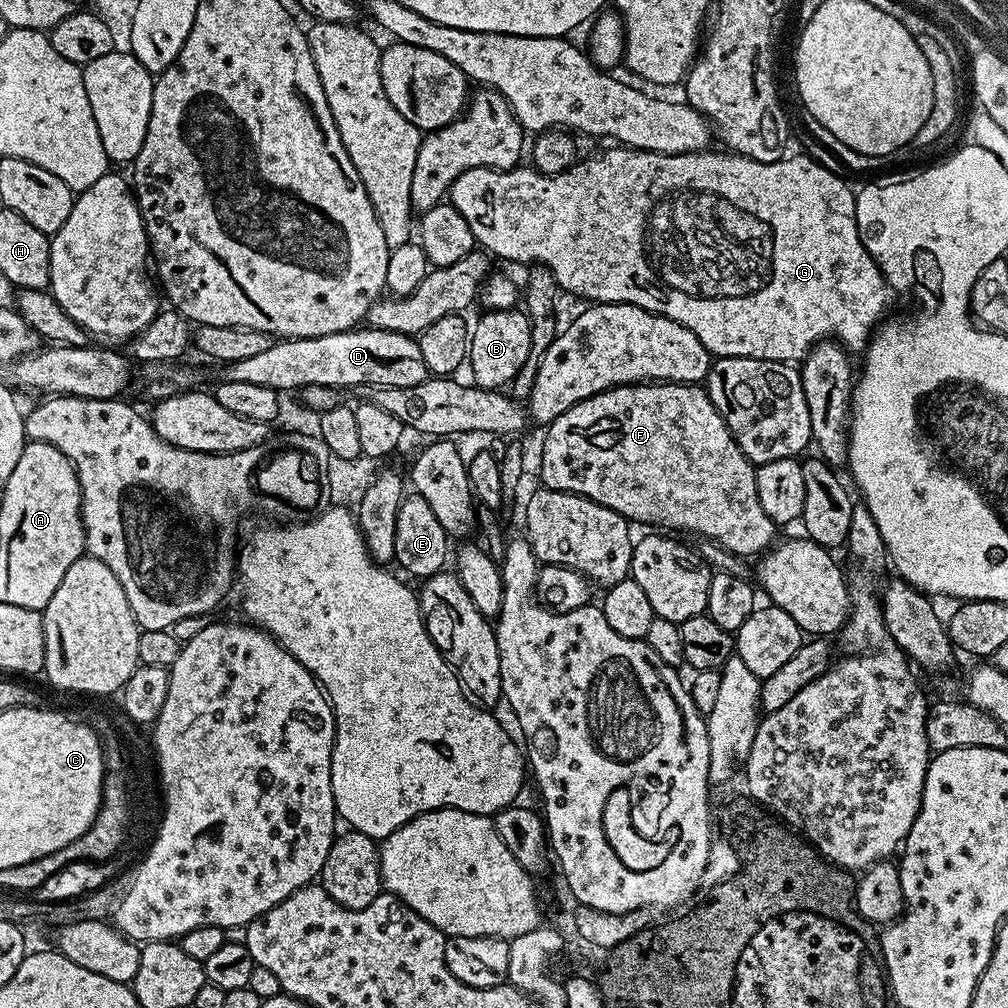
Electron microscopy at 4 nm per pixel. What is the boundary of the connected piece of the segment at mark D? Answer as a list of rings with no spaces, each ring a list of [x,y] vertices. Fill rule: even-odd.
[[[360,326],[351,332],[322,334],[318,338],[280,338],[272,343],[270,350],[242,358],[242,362],[225,364],[219,370],[220,380],[270,386],[270,390],[277,394],[310,386],[330,386],[341,390],[356,388],[359,384],[371,390],[418,386],[418,382],[430,376],[426,362],[422,362],[420,345],[411,335],[371,326]]]

